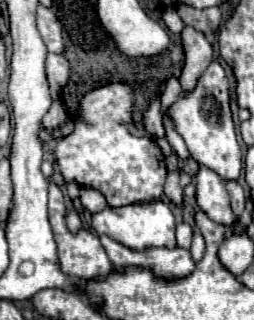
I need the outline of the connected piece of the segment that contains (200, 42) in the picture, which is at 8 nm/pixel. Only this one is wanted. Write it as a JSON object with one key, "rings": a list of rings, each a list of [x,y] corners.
{"rings":[[[184,26],[182,30],[182,46],[184,46],[186,60],[184,60],[180,82],[182,82],[182,90],[192,90],[200,74],[212,62],[212,46],[202,32],[190,26]]]}

